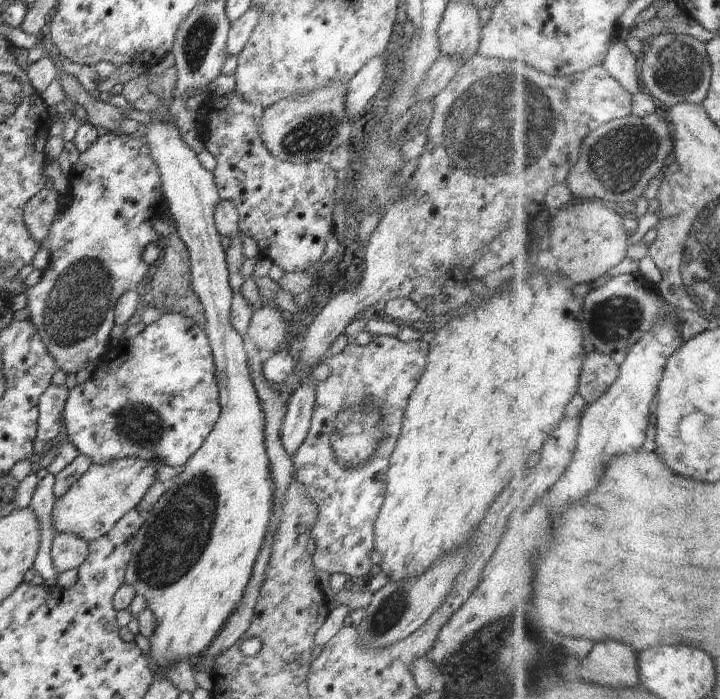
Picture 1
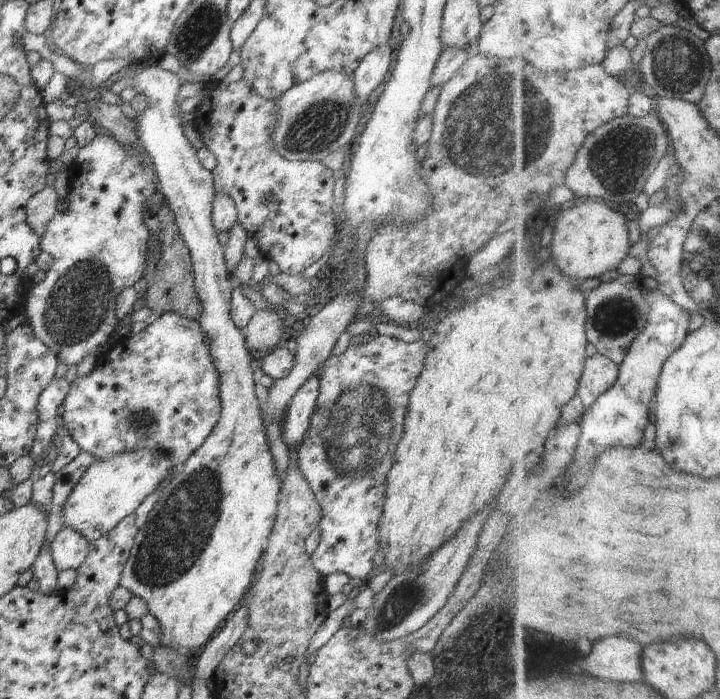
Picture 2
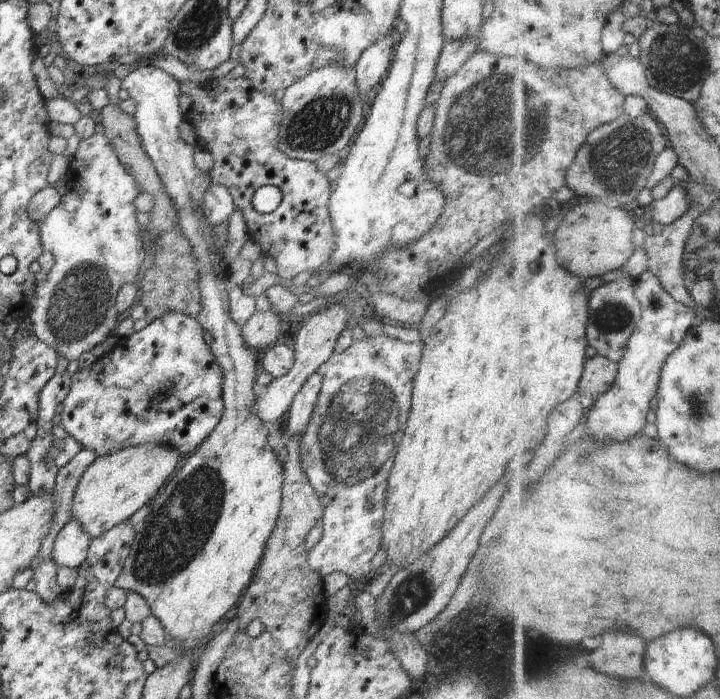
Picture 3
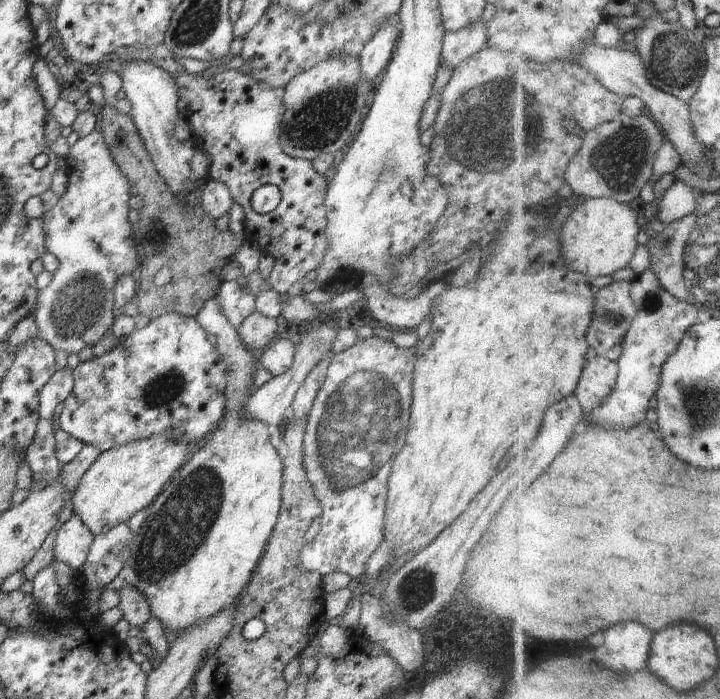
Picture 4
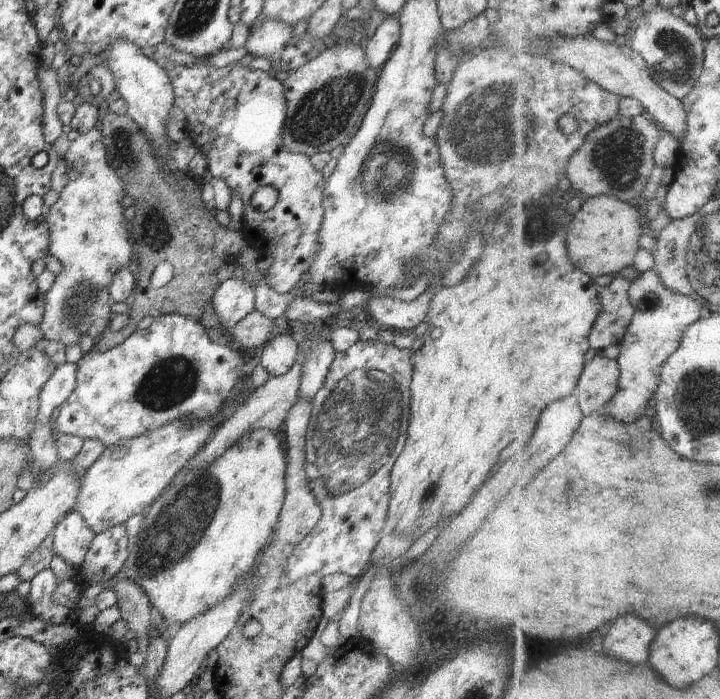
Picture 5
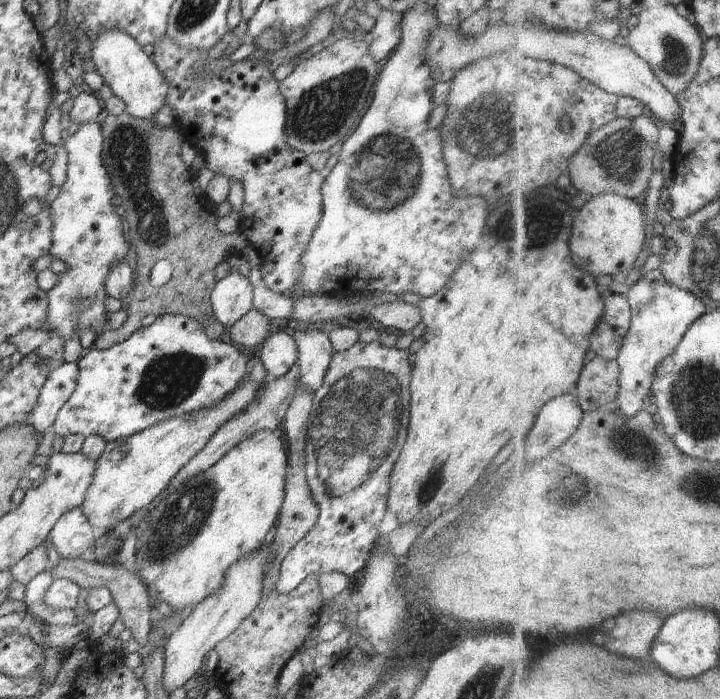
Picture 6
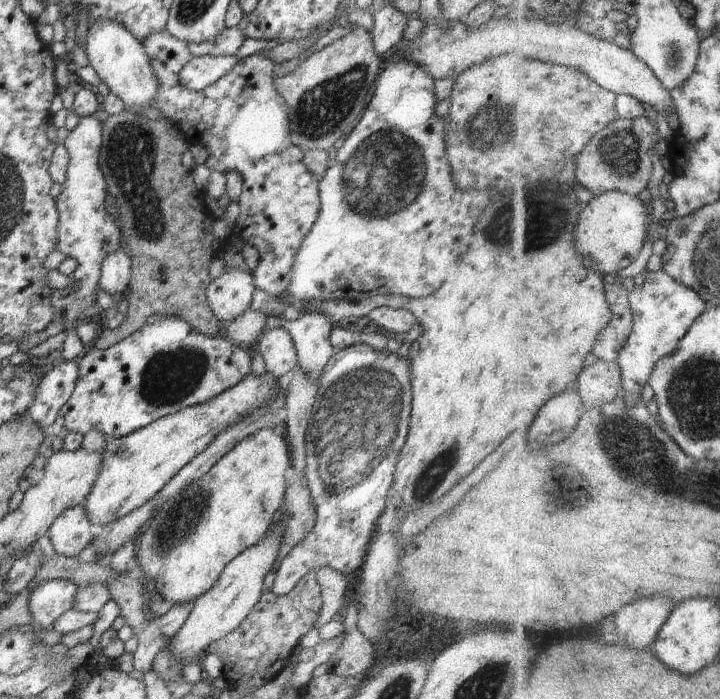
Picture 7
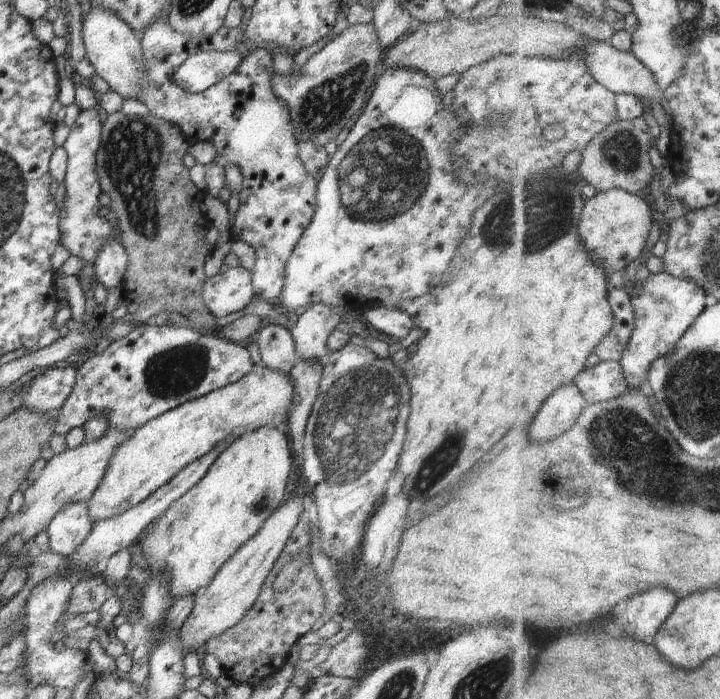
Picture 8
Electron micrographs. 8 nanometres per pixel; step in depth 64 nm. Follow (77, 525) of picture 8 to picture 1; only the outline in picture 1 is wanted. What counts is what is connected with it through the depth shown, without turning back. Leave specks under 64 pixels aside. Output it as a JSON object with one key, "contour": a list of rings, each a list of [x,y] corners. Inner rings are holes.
{"contour":[[[55,533],[51,546],[54,568],[62,573],[82,566],[88,556],[88,544],[75,534]]]}

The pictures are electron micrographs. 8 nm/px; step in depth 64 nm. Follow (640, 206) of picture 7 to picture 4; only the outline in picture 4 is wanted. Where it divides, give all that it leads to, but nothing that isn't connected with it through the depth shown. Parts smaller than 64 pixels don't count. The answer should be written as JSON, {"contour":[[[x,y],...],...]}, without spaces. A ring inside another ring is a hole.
{"contour":[[[584,198],[582,202],[584,204],[578,206],[564,228],[564,254],[568,264],[591,278],[612,276],[618,270],[628,268],[638,250],[638,234],[644,228],[641,214],[614,198]]]}

